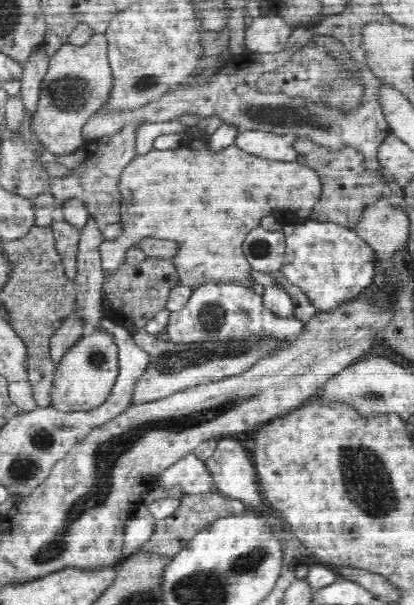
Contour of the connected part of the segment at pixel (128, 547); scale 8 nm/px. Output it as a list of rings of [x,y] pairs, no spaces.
[[[139,502],[136,510],[129,514],[125,524],[123,551],[121,553],[124,559],[136,552],[140,552],[140,549],[148,544],[152,533],[154,533],[157,520],[146,508],[146,504]]]

